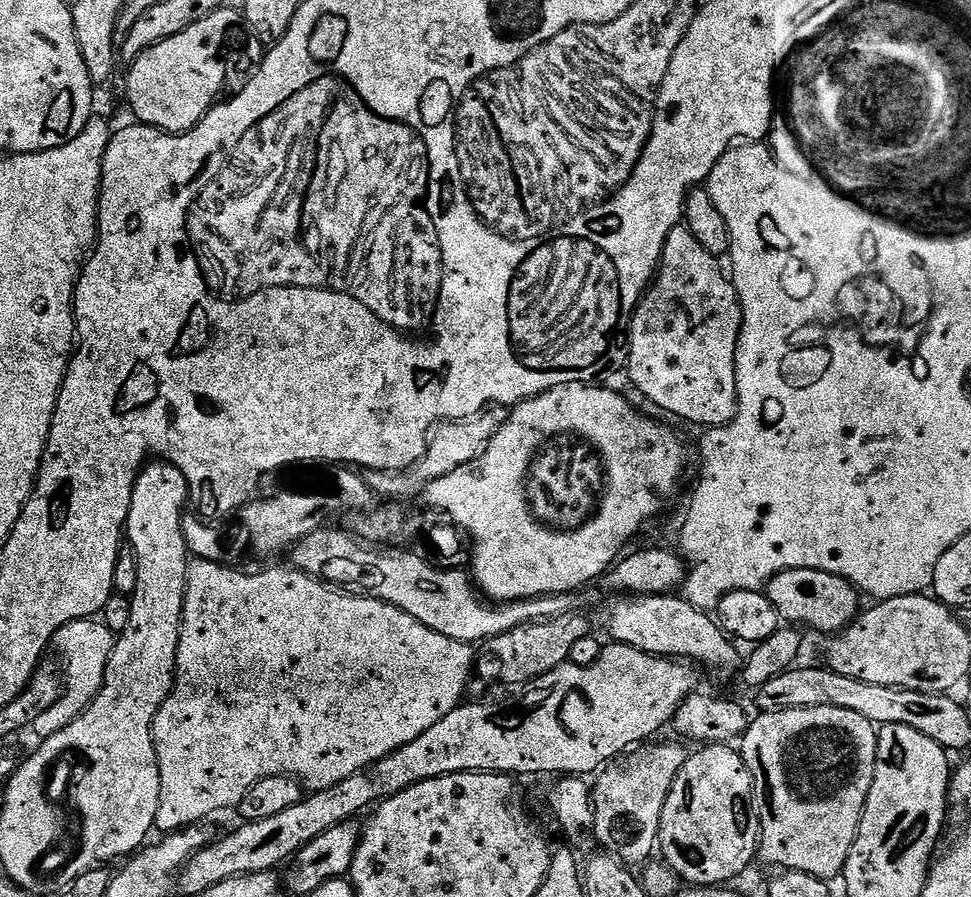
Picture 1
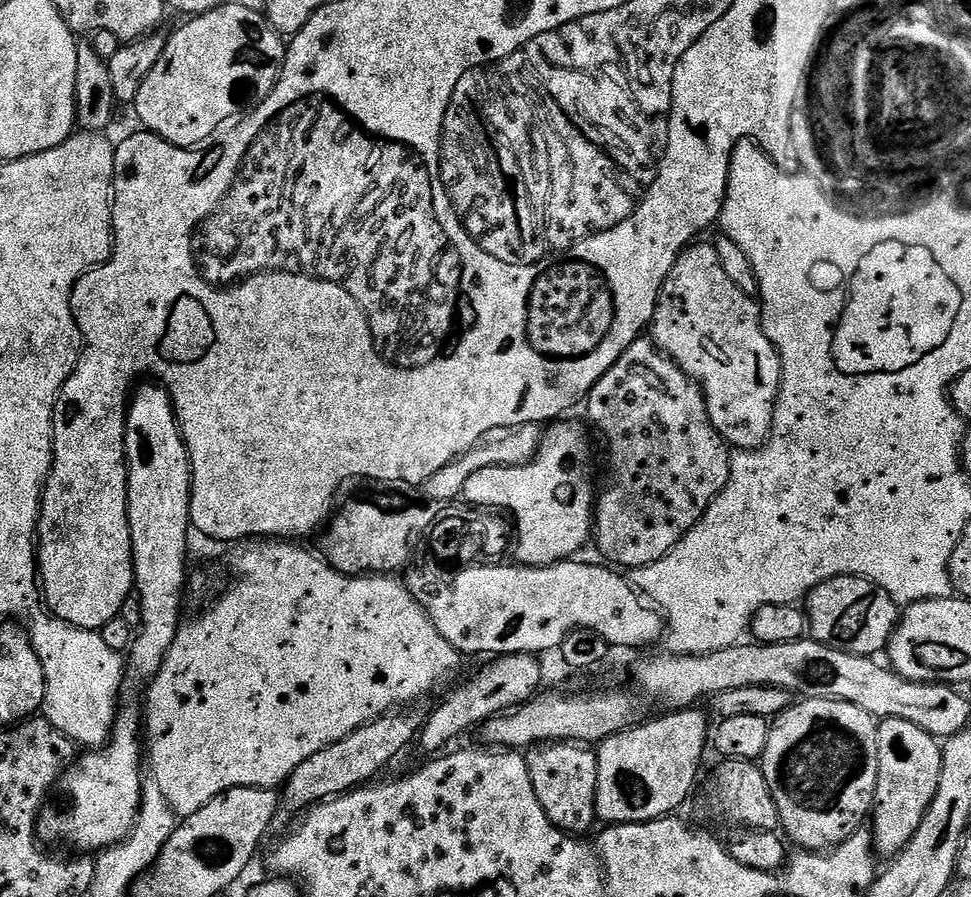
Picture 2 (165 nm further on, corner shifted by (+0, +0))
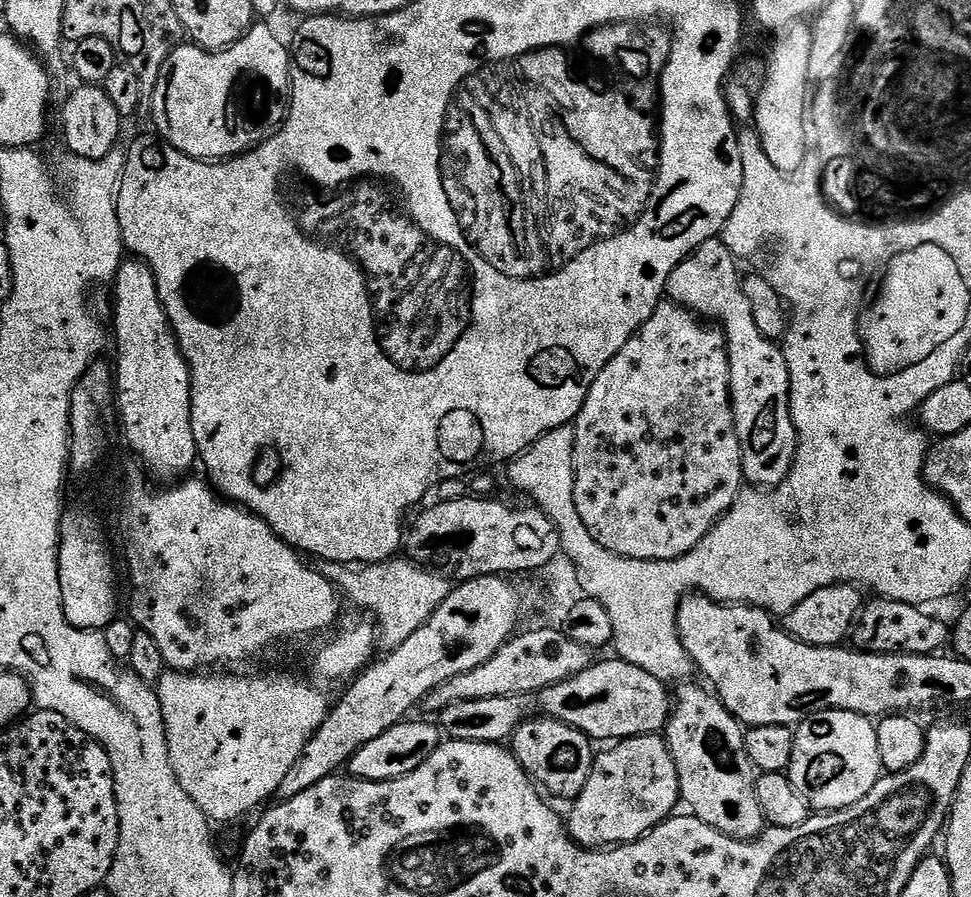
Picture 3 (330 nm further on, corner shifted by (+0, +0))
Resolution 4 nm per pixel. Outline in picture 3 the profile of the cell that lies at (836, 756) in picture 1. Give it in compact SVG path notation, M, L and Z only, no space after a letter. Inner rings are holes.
M846 710L815 712L795 725L794 750L786 775L813 813L840 812L862 802L882 775L876 724L869 717Z

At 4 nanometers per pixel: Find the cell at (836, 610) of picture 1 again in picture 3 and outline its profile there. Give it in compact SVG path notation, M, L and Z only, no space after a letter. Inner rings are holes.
M872 598L865 603L850 640L857 649L902 656L931 656L947 649L950 628L940 620L927 616L923 607L906 602ZM856 643L856 644L855 644ZM945 647L945 648L944 648Z

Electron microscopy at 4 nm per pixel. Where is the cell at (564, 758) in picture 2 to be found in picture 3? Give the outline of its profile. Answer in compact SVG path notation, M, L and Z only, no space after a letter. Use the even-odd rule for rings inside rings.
M542 715L524 720L512 736L510 750L528 771L529 778L549 797L561 796L565 802L571 802L580 795L582 786L586 786L586 778L590 778L594 759L593 741L574 726L561 720L551 720Z

